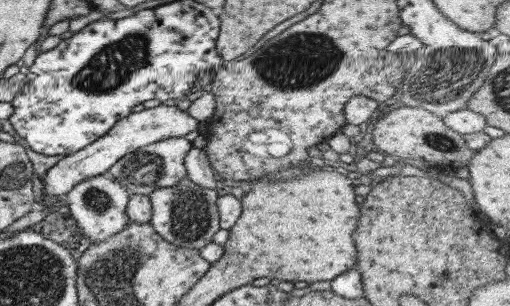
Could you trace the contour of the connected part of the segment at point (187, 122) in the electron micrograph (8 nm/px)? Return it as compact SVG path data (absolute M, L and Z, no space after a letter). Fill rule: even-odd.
M161 103L155 107L129 113L127 117L115 122L105 135L89 143L83 149L53 160L53 166L49 167L45 176L43 176L41 203L37 203L36 208L45 209L45 207L51 207L51 211L57 211L64 205L64 195L77 183L81 183L87 178L97 177L97 175L104 172L107 173L108 169L120 157L131 153L131 151L137 151L139 147L145 147L145 145L163 141L163 139L170 137L181 137L186 133L191 133L191 131L197 130L198 123L191 115L187 115L187 111L177 109L177 104L168 106Z

